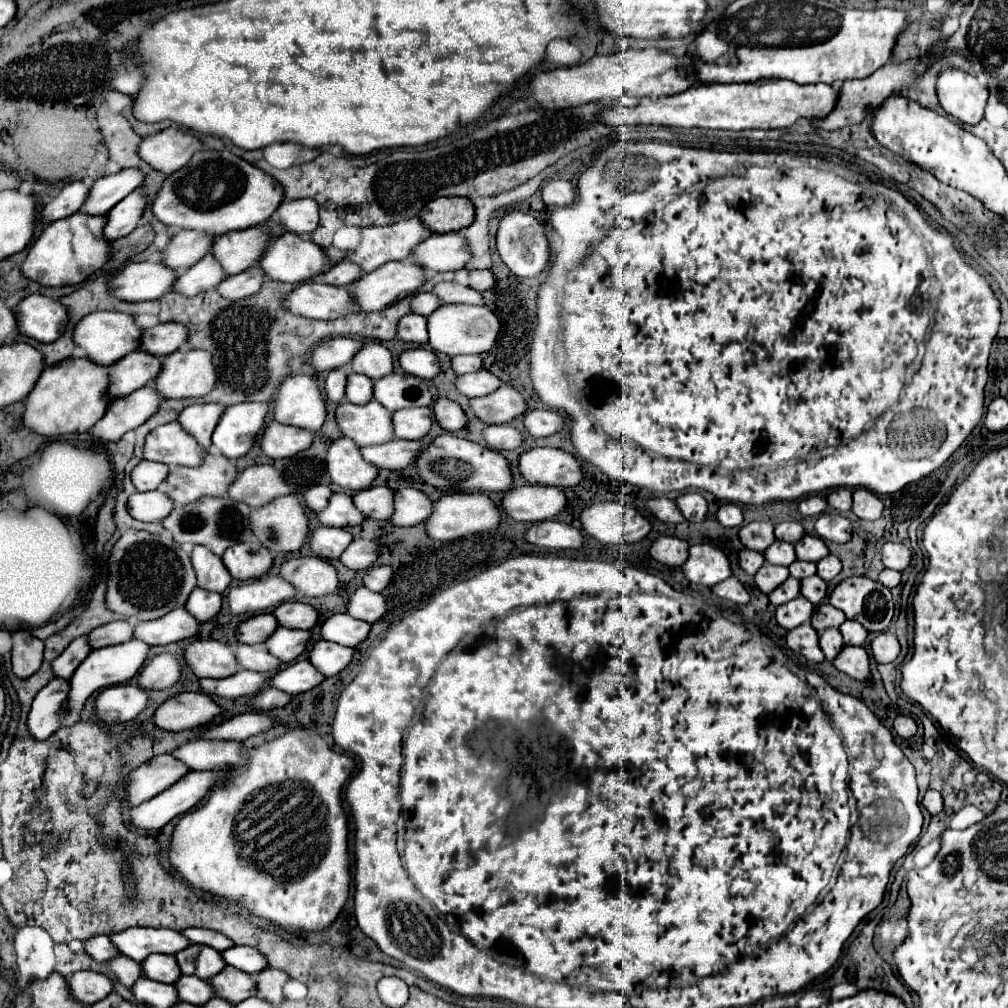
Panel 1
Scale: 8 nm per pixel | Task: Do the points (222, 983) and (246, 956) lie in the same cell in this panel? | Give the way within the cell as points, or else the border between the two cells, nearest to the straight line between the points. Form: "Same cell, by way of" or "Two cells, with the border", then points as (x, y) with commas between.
Two cells, with the border (225, 966), (232, 966), (236, 969), (239, 969), (240, 971), (245, 971), (246, 973), (255, 976)

